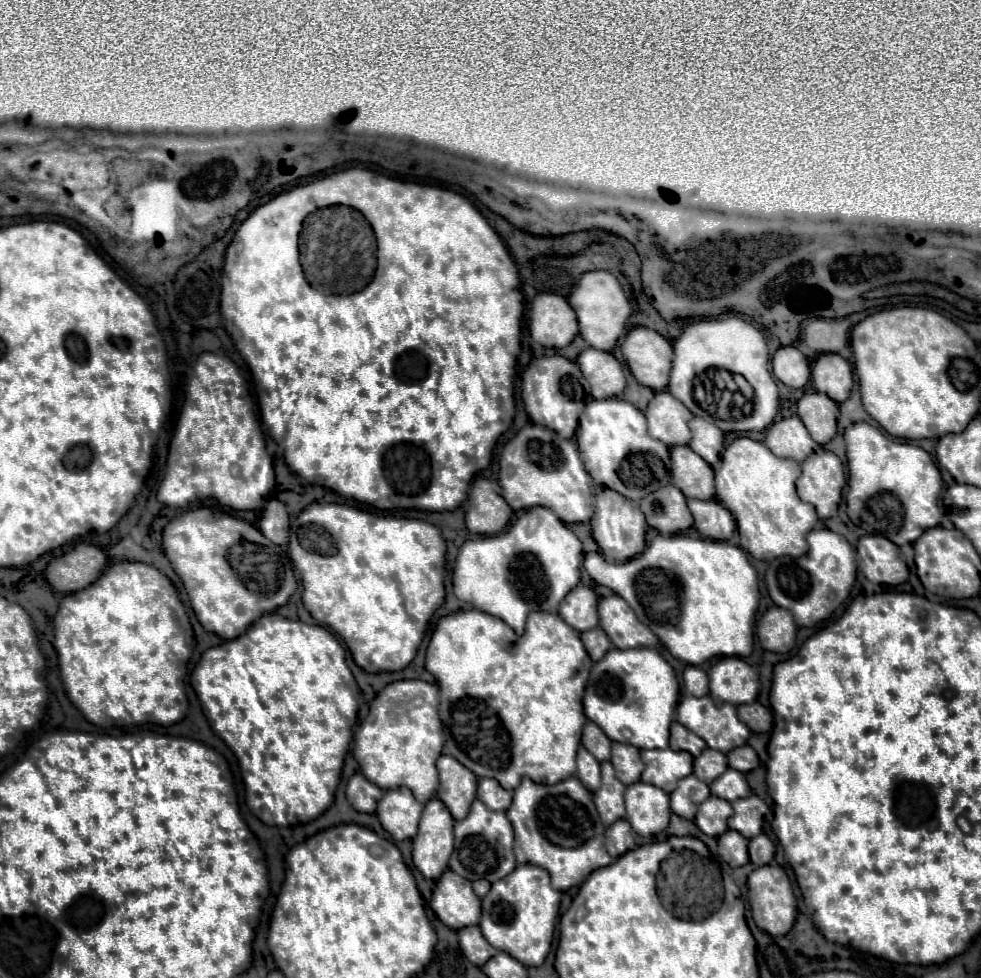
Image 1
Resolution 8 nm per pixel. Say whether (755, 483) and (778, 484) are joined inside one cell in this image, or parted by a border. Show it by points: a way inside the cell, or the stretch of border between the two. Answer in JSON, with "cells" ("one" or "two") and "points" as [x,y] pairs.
{"cells":"one","points":[[768,488]]}

